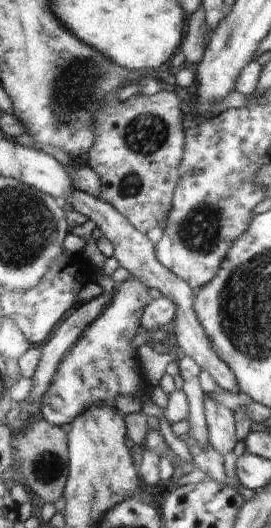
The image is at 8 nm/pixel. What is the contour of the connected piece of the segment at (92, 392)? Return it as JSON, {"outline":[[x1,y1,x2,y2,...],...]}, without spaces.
{"outline":[[129,274,127,280,116,284,113,292,113,300,103,314,87,326,62,358,56,380,49,385,41,399,39,416,51,426,71,424,77,416,93,406,114,405,121,395,136,396,139,399,145,396,147,399,151,388,156,386,147,379,138,348,131,344,141,332,141,315,151,301,149,288,145,282]]}

